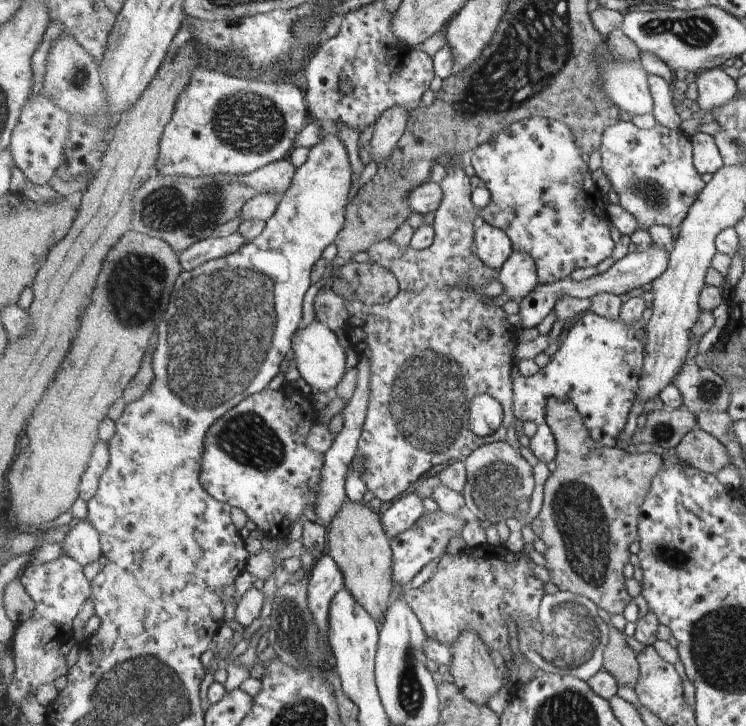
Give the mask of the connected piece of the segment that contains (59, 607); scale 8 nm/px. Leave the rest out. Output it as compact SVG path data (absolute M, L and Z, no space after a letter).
M67 554L47 564L37 564L34 562L22 572L20 580L29 596L31 596L36 608L35 613L29 620L14 628L14 635L11 639L16 667L13 681L5 687L5 696L6 701L13 702L12 704L15 704L17 708L20 708L20 704L27 697L34 696L39 686L53 684L61 676L67 677L69 668L67 667L67 658L63 654L63 646L70 638L68 630L73 622L75 622L75 618L77 618L79 610L83 608L83 604L87 600L92 599L92 581L87 580L87 576L83 572L83 564L79 564L75 558L71 558Z

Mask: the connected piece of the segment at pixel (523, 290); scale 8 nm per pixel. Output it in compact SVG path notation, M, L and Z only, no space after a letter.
M515 251L500 270L497 280L503 285L505 296L519 304L540 284L533 256Z

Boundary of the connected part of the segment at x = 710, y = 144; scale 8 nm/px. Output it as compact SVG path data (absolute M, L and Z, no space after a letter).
M696 133L691 138L694 148L694 166L702 175L715 175L723 166L724 160L713 136Z

